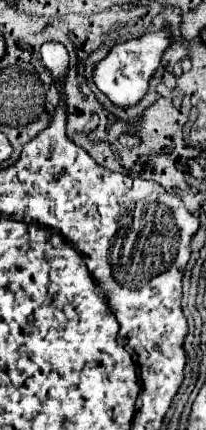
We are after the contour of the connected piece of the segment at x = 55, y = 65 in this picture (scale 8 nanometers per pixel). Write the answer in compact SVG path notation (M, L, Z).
M46 42L46 44L42 44L40 54L42 54L44 66L50 68L52 74L58 78L56 80L58 90L62 90L62 86L64 86L64 72L68 68L68 52L66 52L66 48L62 44L58 44L58 42Z

